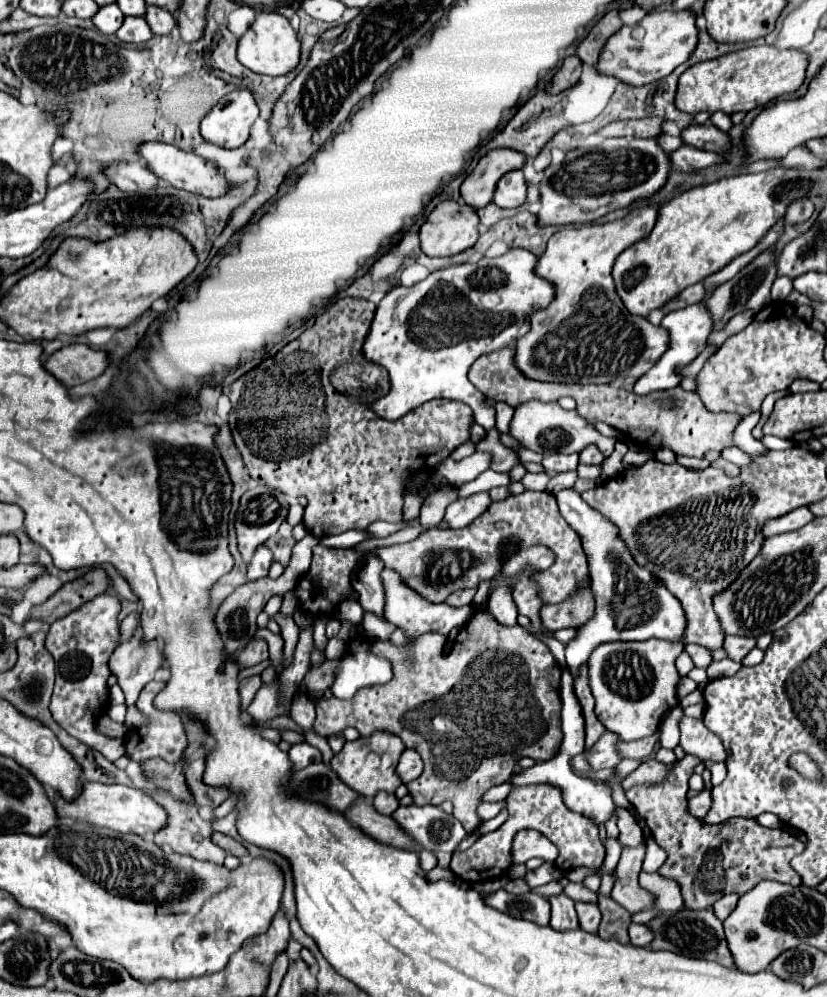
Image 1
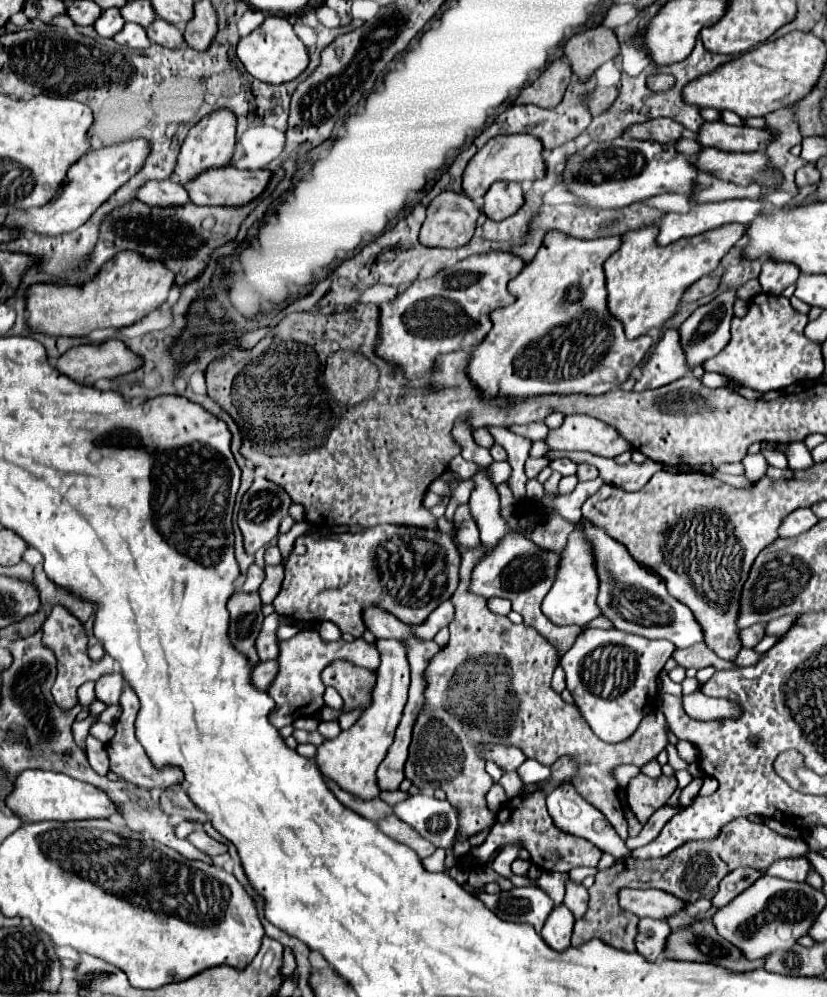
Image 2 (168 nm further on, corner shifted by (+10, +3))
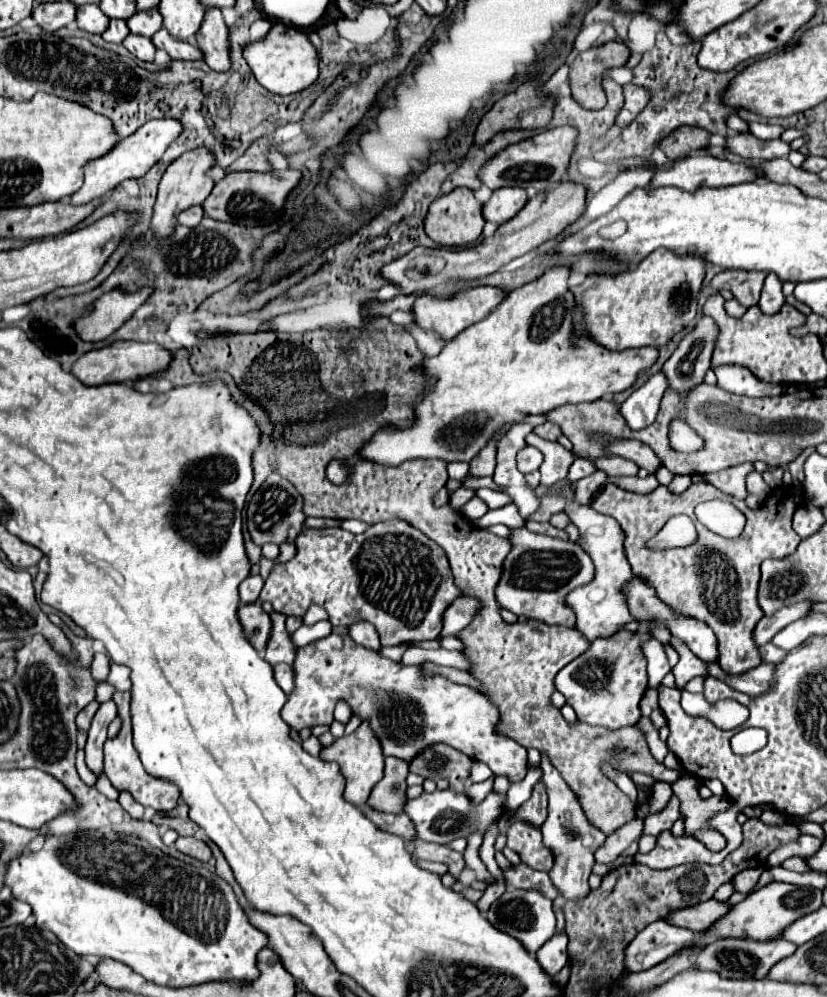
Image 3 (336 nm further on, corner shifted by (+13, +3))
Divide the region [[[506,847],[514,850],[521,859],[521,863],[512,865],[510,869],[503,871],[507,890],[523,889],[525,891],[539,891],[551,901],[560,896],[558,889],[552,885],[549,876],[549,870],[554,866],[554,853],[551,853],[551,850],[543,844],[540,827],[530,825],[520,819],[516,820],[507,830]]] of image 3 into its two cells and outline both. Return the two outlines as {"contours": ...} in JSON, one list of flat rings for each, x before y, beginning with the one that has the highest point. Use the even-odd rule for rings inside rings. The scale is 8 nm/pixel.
{"contours":[[[516,820,507,830,507,848,516,852,524,863,538,871,549,872,554,866,554,853,543,844,540,827]],[[524,863,512,865,510,869,503,872,507,890,539,891,551,901,560,896,558,889,550,881,549,872,535,870]]]}

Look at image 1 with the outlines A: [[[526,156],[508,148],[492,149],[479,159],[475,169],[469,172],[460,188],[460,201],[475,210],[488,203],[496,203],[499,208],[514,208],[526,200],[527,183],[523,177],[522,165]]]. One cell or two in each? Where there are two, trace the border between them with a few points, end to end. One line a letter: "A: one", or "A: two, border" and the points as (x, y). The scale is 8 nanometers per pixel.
A: two, border (521, 170), (514, 168), (508, 171), (496, 183), (492, 201)

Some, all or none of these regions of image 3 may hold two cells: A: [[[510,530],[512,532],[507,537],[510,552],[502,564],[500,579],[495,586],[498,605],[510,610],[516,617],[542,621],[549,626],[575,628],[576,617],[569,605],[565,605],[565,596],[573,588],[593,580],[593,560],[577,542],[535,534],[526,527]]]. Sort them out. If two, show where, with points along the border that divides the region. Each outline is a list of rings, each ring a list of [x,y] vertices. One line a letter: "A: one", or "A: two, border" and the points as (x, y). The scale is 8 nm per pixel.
A: one

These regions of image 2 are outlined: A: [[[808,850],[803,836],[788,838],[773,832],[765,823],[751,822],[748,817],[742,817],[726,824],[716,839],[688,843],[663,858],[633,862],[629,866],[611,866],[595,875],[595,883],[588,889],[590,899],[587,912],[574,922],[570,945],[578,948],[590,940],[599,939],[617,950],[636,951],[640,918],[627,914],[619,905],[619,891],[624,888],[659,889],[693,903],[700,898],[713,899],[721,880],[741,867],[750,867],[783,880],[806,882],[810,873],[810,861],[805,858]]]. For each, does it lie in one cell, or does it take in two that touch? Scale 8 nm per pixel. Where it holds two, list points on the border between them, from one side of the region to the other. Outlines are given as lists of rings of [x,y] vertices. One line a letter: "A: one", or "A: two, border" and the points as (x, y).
A: two, border (804, 858), (782, 858), (776, 860), (766, 872)

